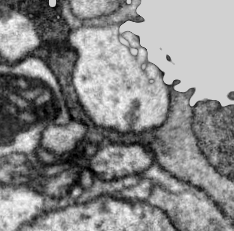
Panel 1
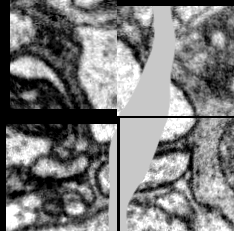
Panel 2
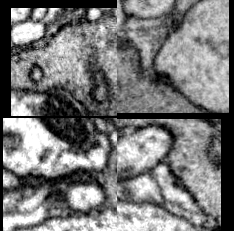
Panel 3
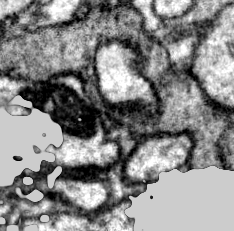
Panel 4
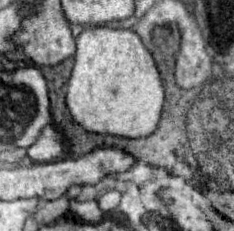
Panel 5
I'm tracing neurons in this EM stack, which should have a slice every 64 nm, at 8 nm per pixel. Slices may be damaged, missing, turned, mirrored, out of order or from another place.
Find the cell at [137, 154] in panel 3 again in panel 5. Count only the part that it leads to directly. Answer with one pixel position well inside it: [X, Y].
[49, 182]

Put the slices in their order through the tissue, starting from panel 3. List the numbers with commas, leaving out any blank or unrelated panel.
3, 4, 2, 1, 5

